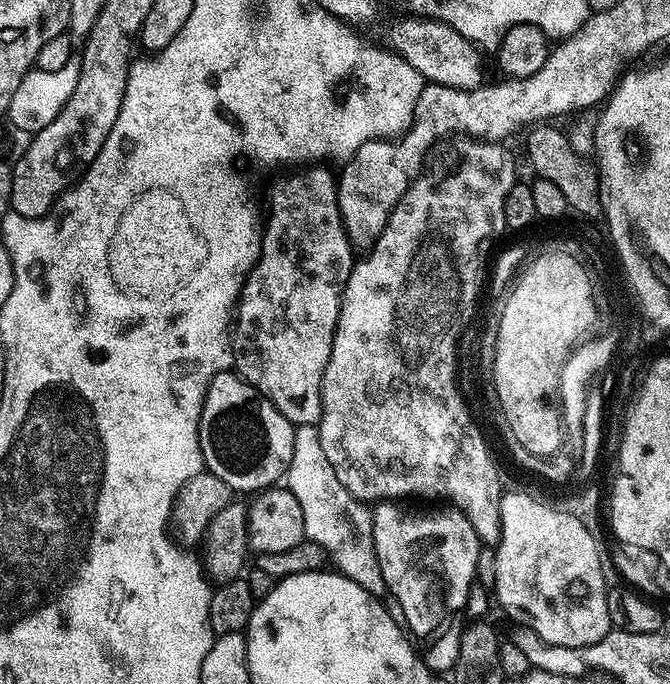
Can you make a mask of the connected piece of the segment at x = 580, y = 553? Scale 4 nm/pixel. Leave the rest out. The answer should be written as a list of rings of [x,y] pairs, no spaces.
[[[520,490],[505,491],[500,497],[500,542],[494,548],[494,552],[496,552],[495,603],[497,600],[516,619],[516,622],[519,622],[523,627],[532,628],[534,634],[538,634],[538,638],[542,638],[547,644],[566,646],[567,648],[585,648],[598,643],[602,638],[606,638],[614,628],[608,609],[610,584],[604,581],[604,564],[600,561],[600,548],[596,545],[596,540],[592,536],[595,536],[593,529],[582,526],[582,522],[578,522],[578,518],[563,513],[555,503],[543,504],[542,501],[535,500],[534,497],[527,496],[526,493],[520,492]]]

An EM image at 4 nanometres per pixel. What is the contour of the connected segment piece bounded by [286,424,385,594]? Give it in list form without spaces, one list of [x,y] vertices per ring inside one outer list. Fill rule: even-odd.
[[[297,424],[295,430],[294,454],[290,458],[290,466],[286,473],[286,487],[294,494],[294,498],[298,498],[298,506],[302,506],[305,537],[326,550],[331,561],[336,562],[335,567],[340,575],[356,580],[358,586],[362,586],[368,592],[383,593],[385,591],[384,579],[372,537],[372,512],[364,509],[367,507],[361,501],[355,500],[350,494],[350,490],[346,490],[346,486],[342,486],[342,482],[338,482],[338,474],[334,474],[334,466],[330,466],[330,458],[326,458],[326,450],[322,450],[319,427],[316,424]]]

